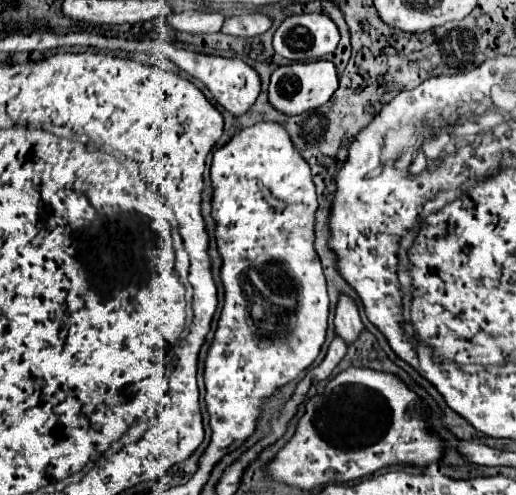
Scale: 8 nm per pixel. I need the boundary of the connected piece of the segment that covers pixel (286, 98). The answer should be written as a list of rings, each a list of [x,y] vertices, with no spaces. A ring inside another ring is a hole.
[[[318,60],[308,64],[290,64],[290,66],[280,66],[274,70],[270,80],[268,100],[270,104],[274,104],[276,110],[294,116],[294,114],[302,114],[306,110],[314,110],[326,104],[336,88],[338,88],[338,74],[332,62]]]

